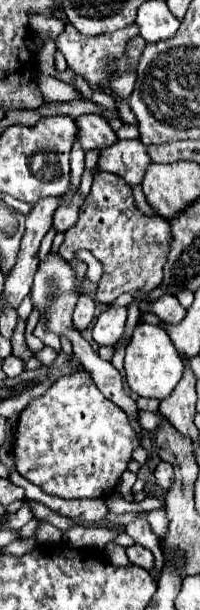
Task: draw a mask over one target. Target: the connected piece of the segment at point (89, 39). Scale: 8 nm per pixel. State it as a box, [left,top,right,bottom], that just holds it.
[55,24,139,86]

